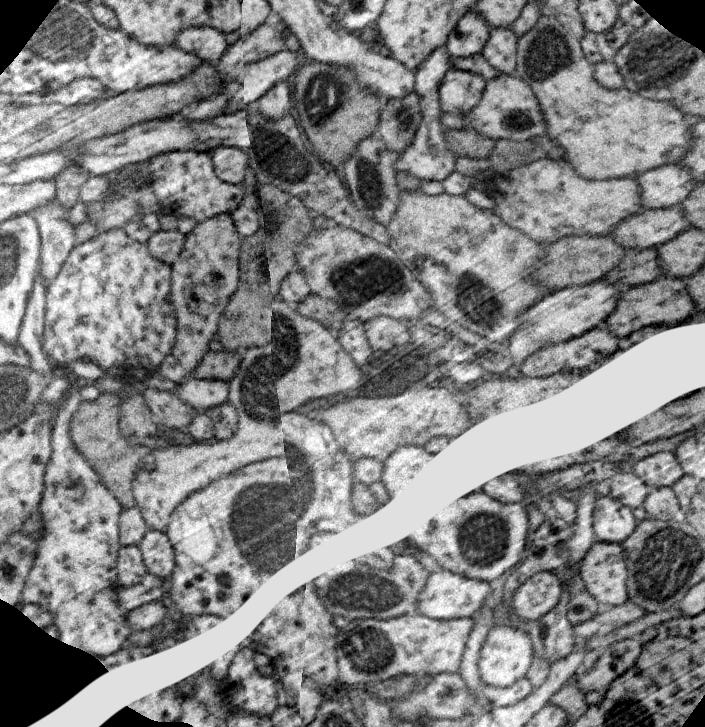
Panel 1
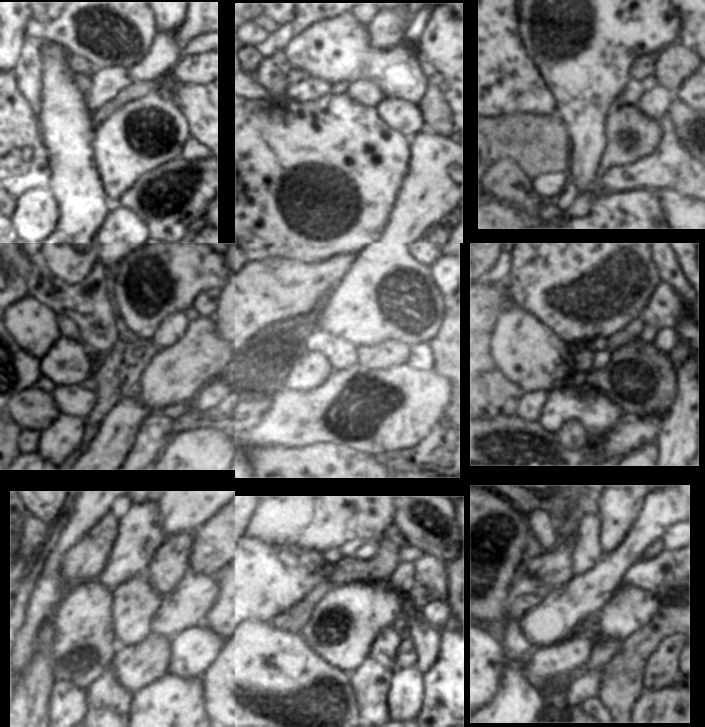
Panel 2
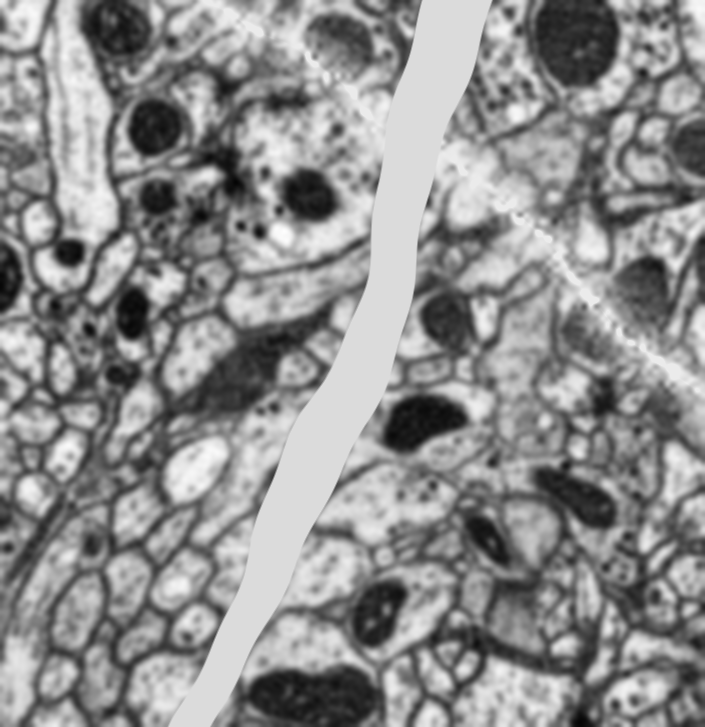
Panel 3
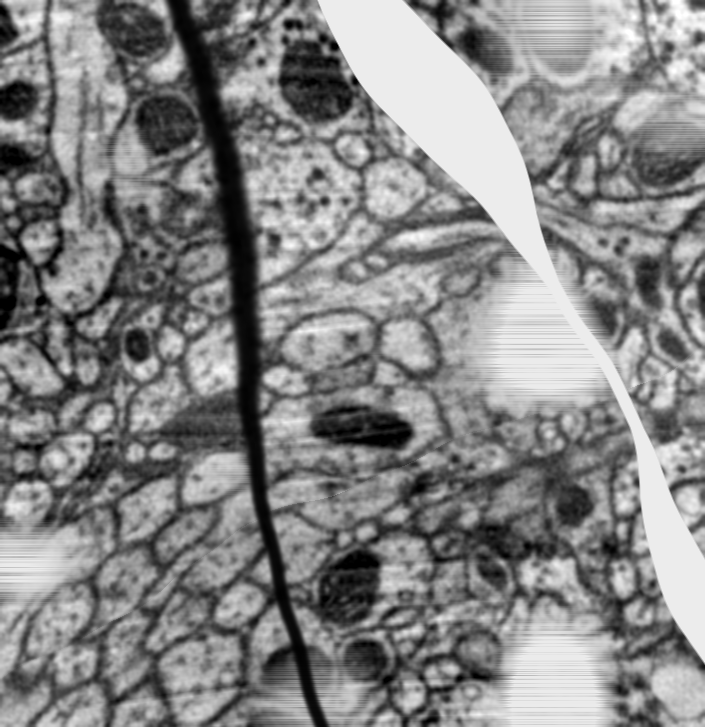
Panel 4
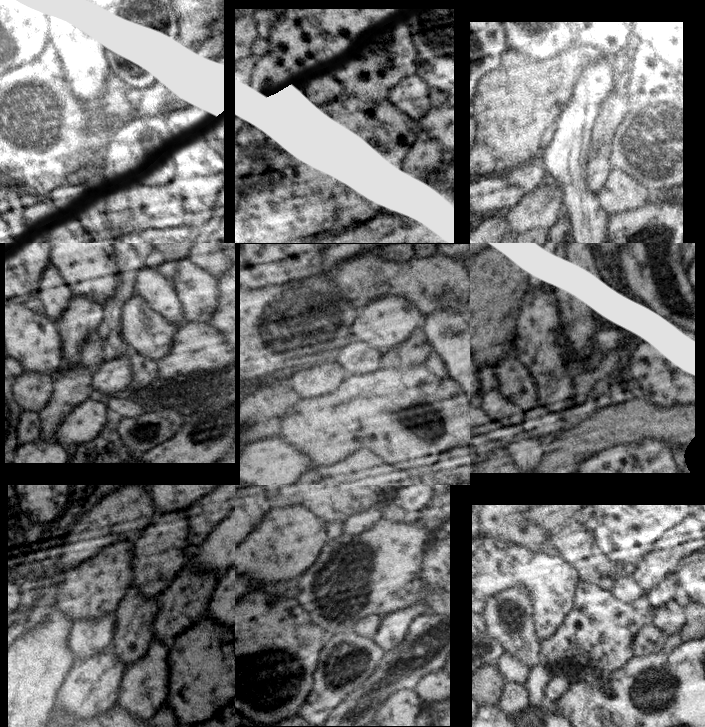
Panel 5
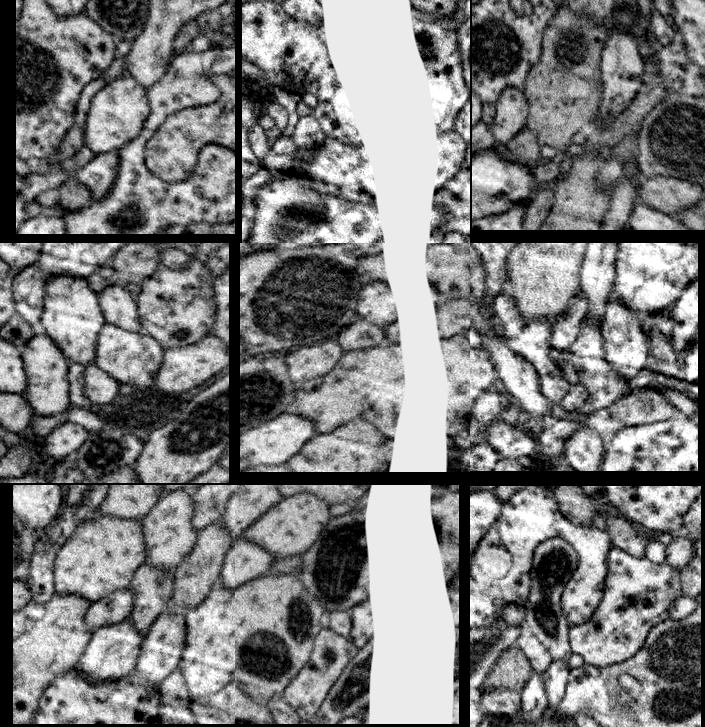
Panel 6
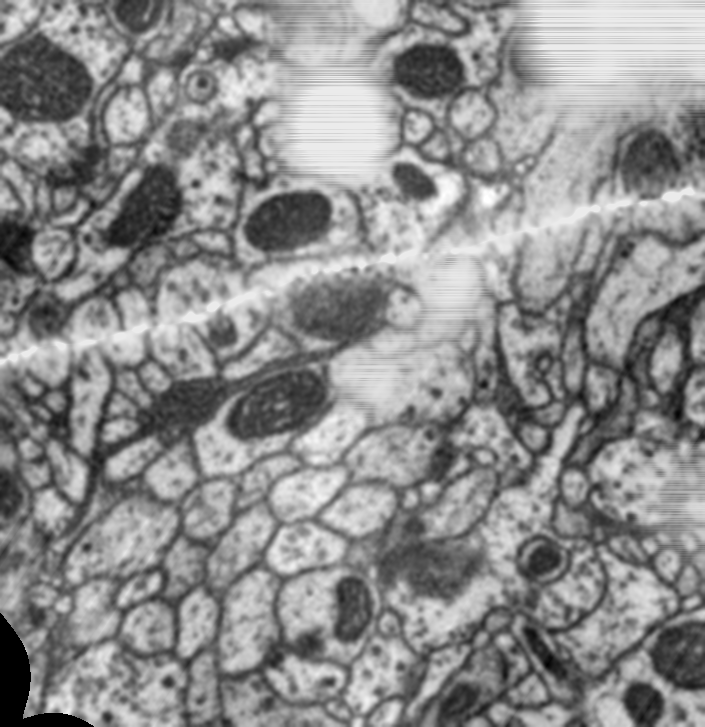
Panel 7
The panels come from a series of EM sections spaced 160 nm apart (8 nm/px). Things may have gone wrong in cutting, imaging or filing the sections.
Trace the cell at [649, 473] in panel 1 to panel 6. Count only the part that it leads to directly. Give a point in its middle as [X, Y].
[67, 441]

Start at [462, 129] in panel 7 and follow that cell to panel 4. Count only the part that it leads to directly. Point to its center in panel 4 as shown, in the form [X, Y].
[394, 186]

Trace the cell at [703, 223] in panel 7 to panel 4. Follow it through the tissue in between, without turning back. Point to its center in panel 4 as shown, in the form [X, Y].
[616, 186]

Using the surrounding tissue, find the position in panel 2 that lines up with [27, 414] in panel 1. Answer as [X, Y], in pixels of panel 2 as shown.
[599, 130]

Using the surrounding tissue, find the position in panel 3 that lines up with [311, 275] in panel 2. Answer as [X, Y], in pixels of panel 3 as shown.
[301, 279]

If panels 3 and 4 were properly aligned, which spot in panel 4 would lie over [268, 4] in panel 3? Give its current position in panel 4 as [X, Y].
[246, 30]

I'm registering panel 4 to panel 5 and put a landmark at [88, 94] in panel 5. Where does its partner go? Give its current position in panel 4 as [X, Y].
[87, 69]

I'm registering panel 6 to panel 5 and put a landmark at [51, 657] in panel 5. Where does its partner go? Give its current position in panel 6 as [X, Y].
[54, 653]

